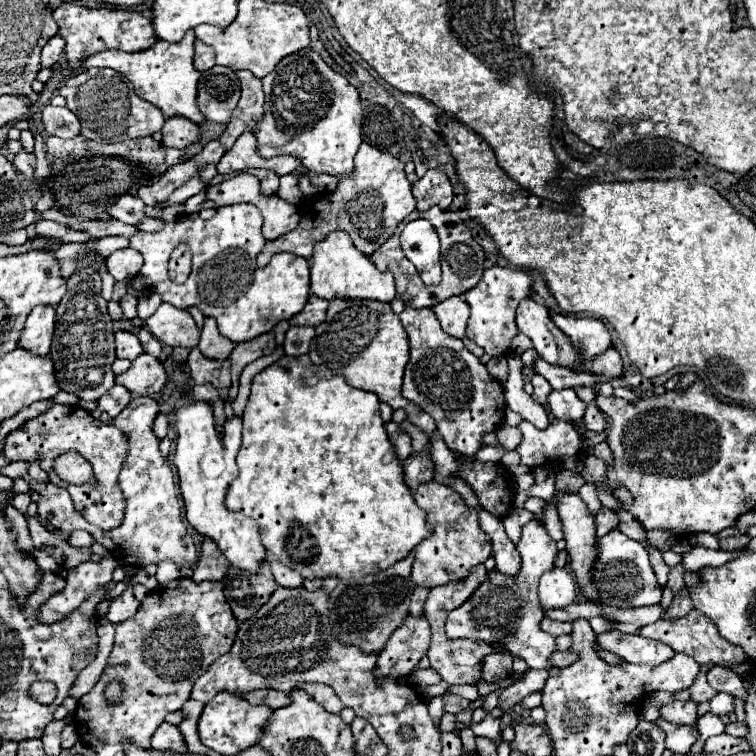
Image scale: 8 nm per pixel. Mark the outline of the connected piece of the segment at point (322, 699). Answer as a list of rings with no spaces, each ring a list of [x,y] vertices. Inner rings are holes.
[[[300,682],[296,684],[296,688],[306,690],[320,706],[324,706],[328,712],[332,714],[340,714],[340,710],[344,708],[344,704],[340,702],[340,698],[334,694],[334,690],[326,684],[314,684],[314,682]]]

